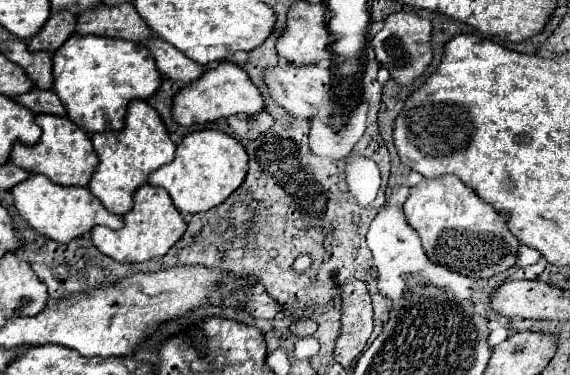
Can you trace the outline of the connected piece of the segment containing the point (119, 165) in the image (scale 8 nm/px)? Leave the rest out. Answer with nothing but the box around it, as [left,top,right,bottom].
[89,101,175,215]

